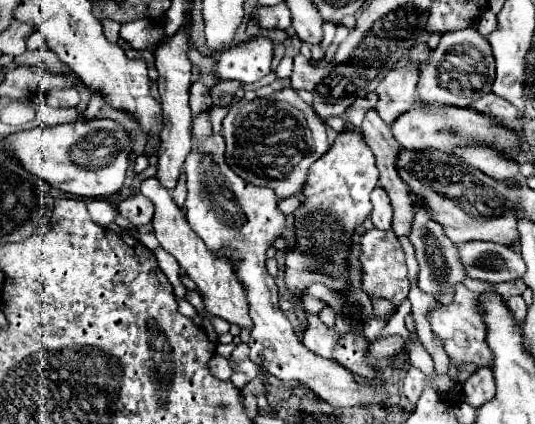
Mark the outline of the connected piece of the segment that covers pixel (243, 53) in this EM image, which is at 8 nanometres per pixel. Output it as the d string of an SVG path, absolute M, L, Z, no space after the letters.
M256 36L244 44L234 44L218 54L214 78L216 82L240 80L252 84L270 72L274 44L268 36Z

